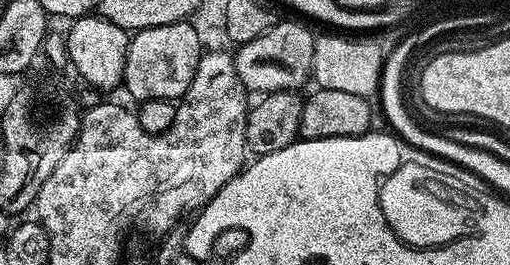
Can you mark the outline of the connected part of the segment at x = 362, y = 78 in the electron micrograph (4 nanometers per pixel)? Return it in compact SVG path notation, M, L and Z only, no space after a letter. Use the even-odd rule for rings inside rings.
M378 29L365 32L360 36L346 36L341 32L327 32L313 43L312 81L322 90L335 92L352 92L354 96L372 99L381 88L381 73L385 61L393 50L395 43L392 29Z

